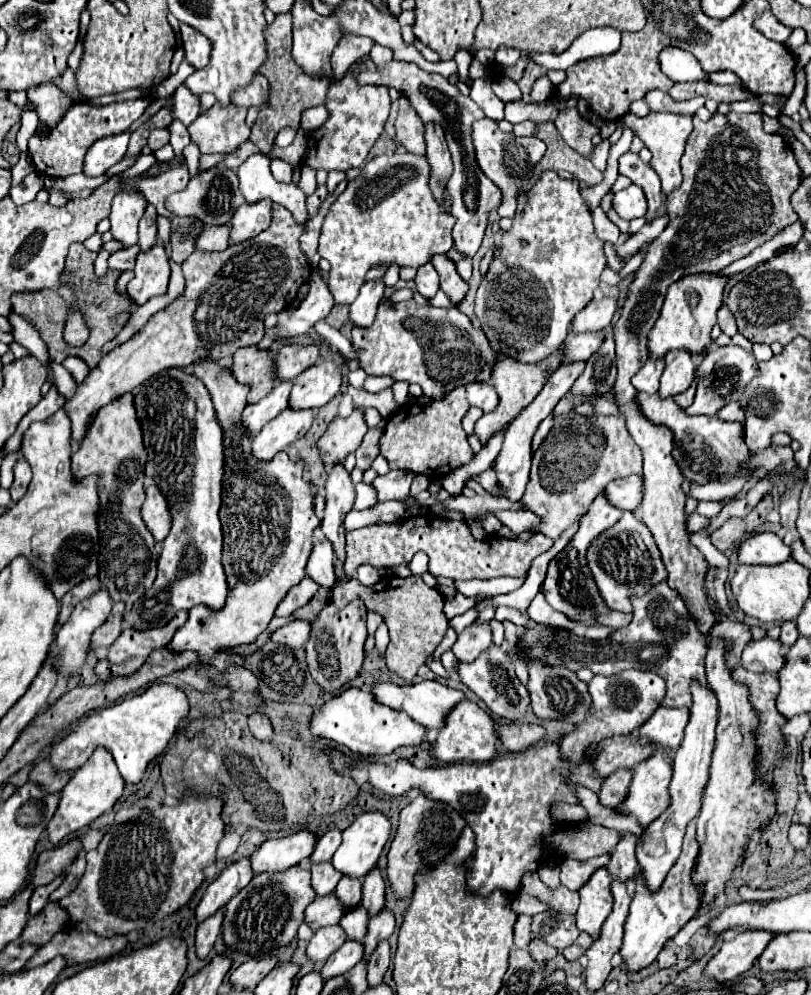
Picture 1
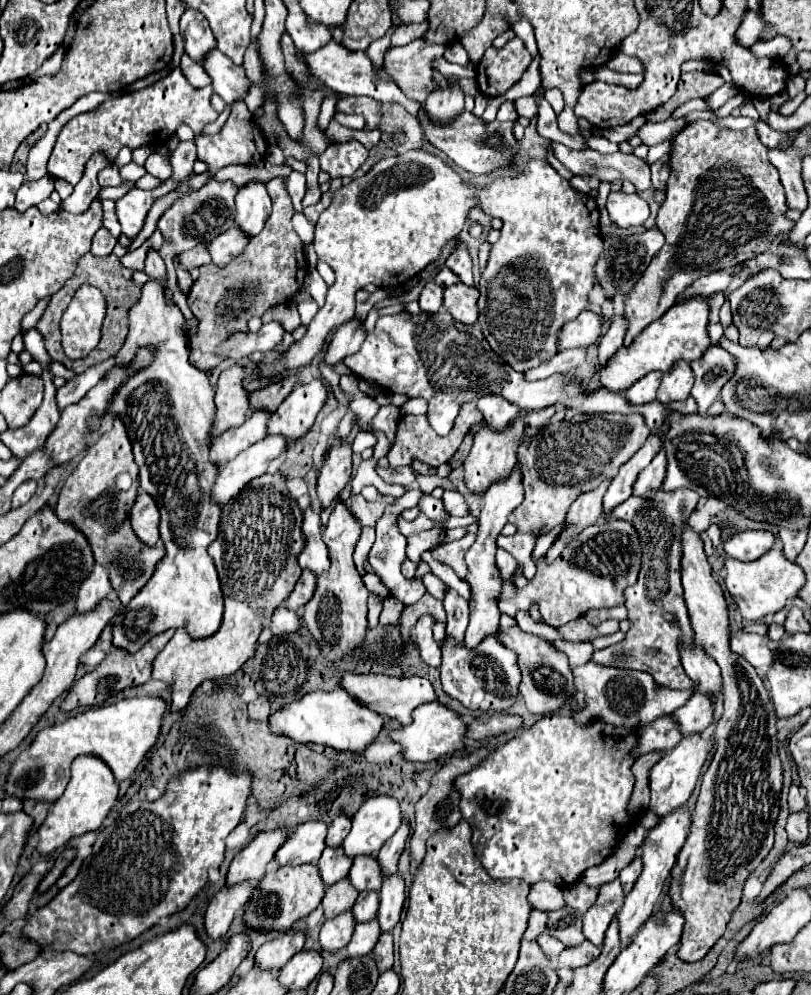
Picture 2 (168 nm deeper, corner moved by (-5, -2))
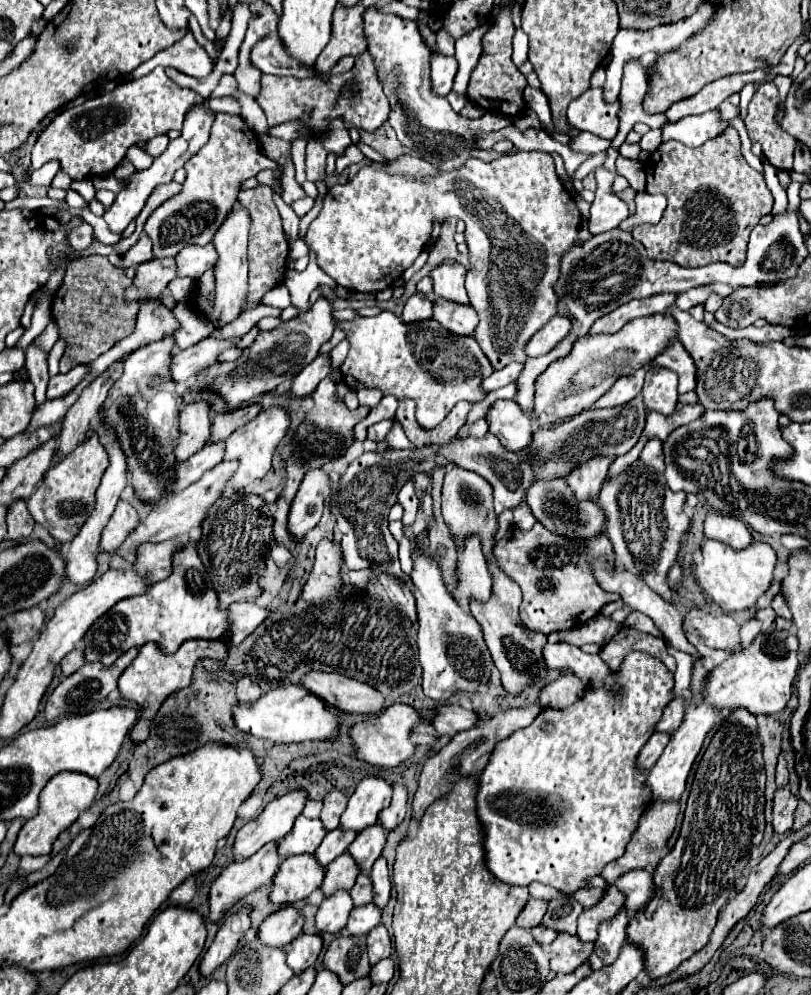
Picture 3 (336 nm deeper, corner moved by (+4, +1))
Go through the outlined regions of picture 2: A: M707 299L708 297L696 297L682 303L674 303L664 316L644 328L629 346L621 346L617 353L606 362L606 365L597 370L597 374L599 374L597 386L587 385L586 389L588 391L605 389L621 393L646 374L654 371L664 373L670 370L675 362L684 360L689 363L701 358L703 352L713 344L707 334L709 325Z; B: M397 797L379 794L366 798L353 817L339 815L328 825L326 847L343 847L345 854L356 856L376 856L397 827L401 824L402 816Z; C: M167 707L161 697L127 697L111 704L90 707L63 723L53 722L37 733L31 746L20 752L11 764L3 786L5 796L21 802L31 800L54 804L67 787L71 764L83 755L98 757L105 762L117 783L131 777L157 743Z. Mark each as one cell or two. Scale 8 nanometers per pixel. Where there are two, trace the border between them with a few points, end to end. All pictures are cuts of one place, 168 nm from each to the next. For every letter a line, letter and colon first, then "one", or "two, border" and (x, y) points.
A: one
B: two, border (350, 817), (351, 827), (341, 842), (342, 846)
C: one

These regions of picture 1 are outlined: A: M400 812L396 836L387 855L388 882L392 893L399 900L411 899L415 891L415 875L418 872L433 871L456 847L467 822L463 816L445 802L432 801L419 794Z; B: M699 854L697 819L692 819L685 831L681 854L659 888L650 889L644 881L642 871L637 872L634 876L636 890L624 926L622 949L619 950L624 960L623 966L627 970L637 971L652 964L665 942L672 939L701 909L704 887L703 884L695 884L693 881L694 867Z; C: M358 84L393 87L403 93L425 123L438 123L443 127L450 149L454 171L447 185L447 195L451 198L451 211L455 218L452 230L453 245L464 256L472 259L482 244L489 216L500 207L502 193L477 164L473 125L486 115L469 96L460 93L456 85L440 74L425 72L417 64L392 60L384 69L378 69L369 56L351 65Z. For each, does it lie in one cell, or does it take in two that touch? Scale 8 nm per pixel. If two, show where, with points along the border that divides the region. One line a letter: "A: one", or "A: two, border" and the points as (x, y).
A: one
B: one
C: one

